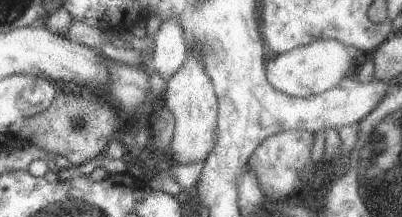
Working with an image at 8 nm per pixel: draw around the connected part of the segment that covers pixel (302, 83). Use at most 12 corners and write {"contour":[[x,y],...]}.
{"contour":[[333,39],[267,56],[276,91],[303,98],[355,74],[360,52]]}

